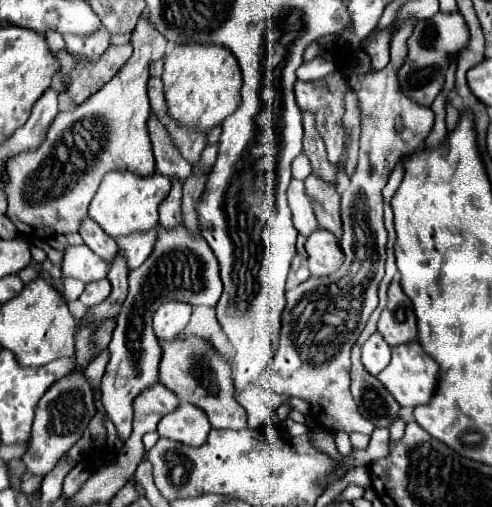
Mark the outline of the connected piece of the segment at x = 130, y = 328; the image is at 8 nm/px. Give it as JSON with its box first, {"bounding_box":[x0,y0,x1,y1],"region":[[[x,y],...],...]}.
{"bounding_box":[100,225,222,441],"region":[[[176,225],[174,229],[160,227],[150,257],[128,275],[128,295],[122,301],[120,313],[116,315],[116,327],[108,345],[110,359],[100,385],[102,405],[122,441],[126,441],[132,431],[132,401],[144,389],[158,381],[158,363],[162,357],[162,349],[152,335],[154,311],[168,301],[182,301],[192,307],[216,307],[220,295],[222,279],[218,261],[208,243],[200,237],[194,237],[194,233],[184,225]]]}

